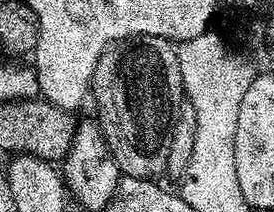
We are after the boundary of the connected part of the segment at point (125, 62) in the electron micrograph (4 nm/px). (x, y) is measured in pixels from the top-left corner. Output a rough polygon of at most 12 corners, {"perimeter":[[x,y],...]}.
{"perimeter":[[157,35],[97,59],[94,116],[120,174],[158,178],[185,100]]}

